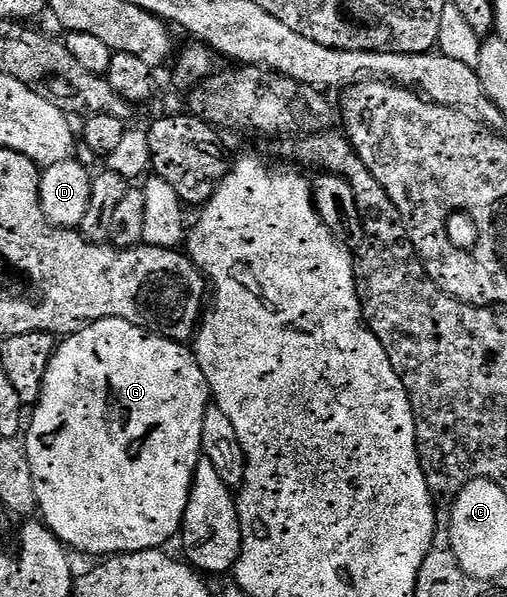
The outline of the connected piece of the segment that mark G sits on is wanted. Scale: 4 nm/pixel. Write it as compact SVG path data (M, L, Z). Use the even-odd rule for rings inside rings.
M103 319L81 327L73 335L61 338L46 369L40 402L35 404L33 411L36 412L33 415L31 412L30 422L22 439L30 469L36 478L36 492L40 502L38 511L39 514L44 514L43 522L73 552L85 551L88 555L100 555L96 557L128 555L131 551L154 551L168 545L164 543L170 542L175 535L177 538L184 525L194 473L202 458L202 423L206 421L209 406L208 382L195 354L185 344L175 343L165 335L139 327L125 319Z

